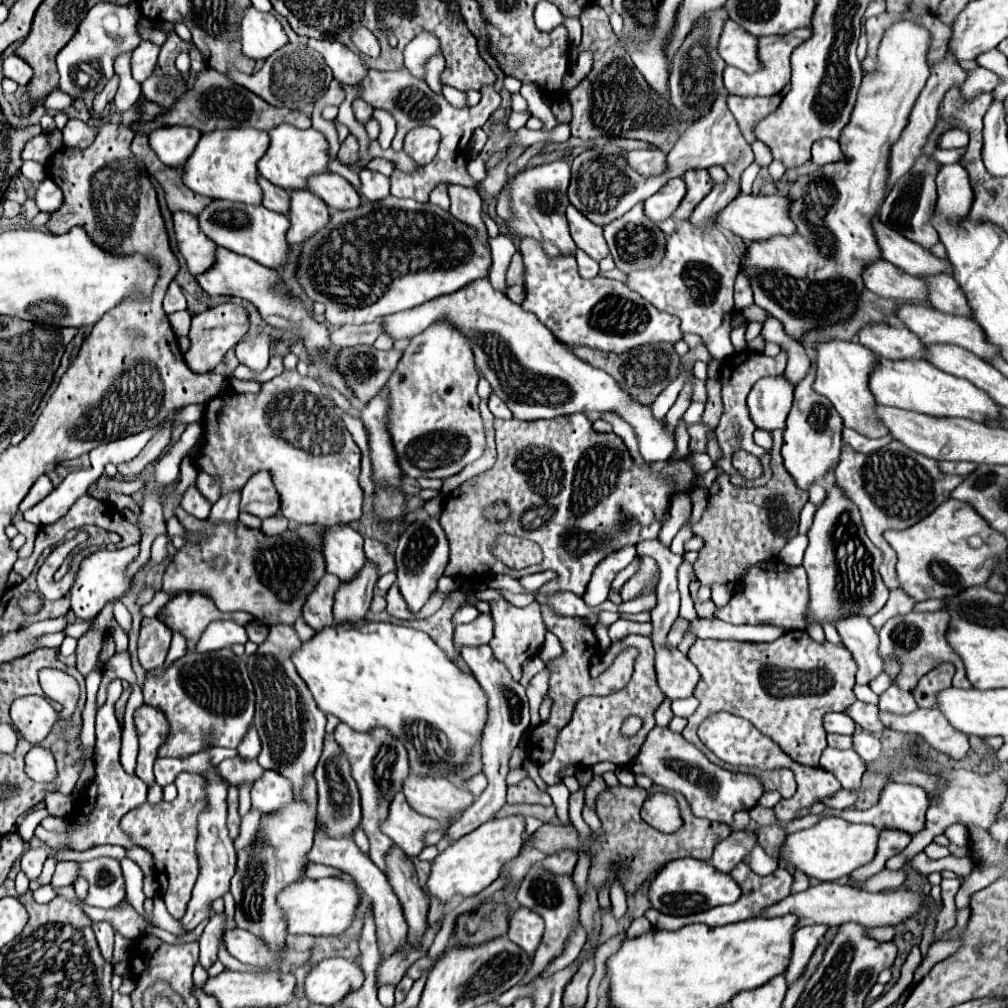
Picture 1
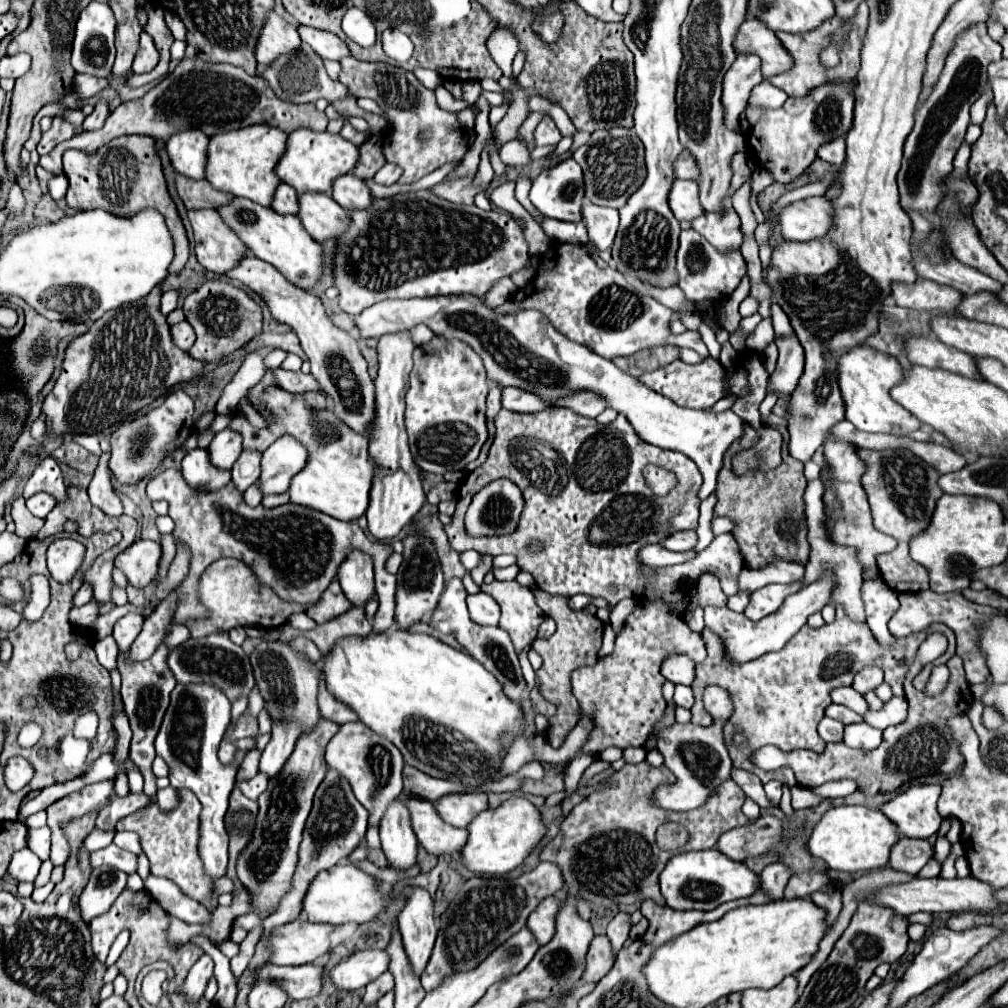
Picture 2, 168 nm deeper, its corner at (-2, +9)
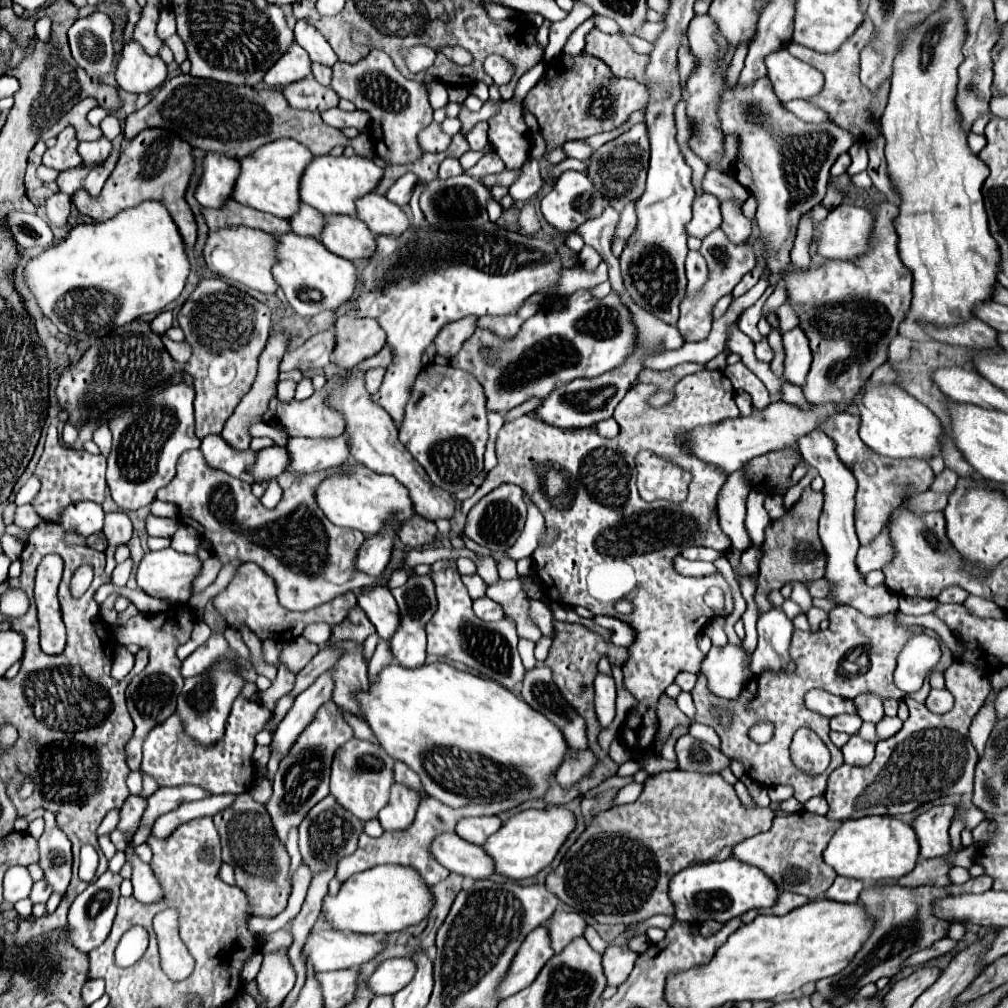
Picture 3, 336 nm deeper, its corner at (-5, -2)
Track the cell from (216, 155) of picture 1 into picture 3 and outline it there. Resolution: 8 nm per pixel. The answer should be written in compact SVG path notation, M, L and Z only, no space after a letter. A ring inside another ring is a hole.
M277 139L255 149L249 157L239 159L241 169L233 187L233 199L257 211L263 211L281 219L289 219L297 211L299 179L301 179L301 173L305 171L305 165L309 165L311 159L313 155L309 153L309 149L305 149L305 145L293 139Z

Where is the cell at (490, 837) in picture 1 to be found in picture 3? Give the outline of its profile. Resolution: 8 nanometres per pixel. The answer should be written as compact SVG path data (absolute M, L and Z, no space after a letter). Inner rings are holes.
M549 805L545 809L527 809L509 817L497 833L493 833L483 849L495 861L495 873L509 879L525 879L537 875L557 855L567 835L575 829L575 817L569 809Z

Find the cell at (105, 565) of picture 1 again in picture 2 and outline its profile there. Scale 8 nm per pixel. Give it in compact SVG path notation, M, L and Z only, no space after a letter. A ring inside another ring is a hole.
M136 540L132 546L128 546L114 558L114 566L118 566L126 574L132 586L144 588L158 576L160 556L160 544L152 540Z

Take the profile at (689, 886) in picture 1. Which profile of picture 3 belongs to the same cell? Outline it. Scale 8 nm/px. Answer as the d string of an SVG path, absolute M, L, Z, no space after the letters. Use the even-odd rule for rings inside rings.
M735 857L725 861L711 861L701 865L691 865L679 871L669 883L669 899L675 907L675 919L701 925L707 919L725 923L733 917L747 913L749 909L761 909L773 905L777 899L777 889L767 877L753 865L743 865Z

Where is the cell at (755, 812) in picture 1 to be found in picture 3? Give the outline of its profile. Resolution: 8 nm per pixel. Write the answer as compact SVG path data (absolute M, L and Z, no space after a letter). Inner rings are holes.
M935 805L929 811L915 817L911 825L917 833L921 857L925 859L943 857L945 853L951 851L949 849L949 825L951 825L953 813L955 813L953 805Z

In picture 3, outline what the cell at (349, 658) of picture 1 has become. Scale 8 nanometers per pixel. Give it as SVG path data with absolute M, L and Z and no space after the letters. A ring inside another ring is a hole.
M397 661L385 665L367 691L355 695L359 709L375 733L381 747L397 761L411 767L425 785L425 791L445 805L461 807L467 803L485 803L501 799L533 801L541 799L549 787L549 777L567 753L565 739L557 725L531 709L509 689L491 679L459 671L445 661L425 663L409 669Z

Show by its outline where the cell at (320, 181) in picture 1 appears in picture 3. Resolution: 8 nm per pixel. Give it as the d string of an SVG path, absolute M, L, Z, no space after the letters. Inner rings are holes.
M367 193L357 199L357 217L373 235L397 235L409 227L409 219L403 209L377 193Z

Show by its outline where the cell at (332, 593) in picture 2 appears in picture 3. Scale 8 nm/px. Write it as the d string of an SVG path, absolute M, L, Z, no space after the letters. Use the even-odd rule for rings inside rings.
M351 607L345 621L341 621L339 625L333 625L333 633L331 633L331 641L357 641L363 643L371 633L375 633L373 623L367 619L367 615L359 609L359 607Z

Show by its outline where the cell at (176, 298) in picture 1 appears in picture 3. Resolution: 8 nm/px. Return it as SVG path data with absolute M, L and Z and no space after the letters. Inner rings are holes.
M163 311L163 313L159 313L159 315L151 321L151 329L153 329L155 333L159 333L159 335L163 335L171 325L173 325L173 313L171 313L171 311Z

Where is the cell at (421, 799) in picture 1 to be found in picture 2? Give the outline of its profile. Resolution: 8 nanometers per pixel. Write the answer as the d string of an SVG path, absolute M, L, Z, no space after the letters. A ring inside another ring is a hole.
M448 794L432 802L438 814L456 828L466 828L476 814L488 808L486 794Z

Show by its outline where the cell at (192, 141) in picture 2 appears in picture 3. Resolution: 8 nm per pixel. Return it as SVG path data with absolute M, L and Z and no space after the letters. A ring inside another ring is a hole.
M207 151L201 167L203 167L203 173L195 189L195 199L203 207L223 205L223 201L231 197L233 181L237 179L237 173L239 173L237 161L215 151Z

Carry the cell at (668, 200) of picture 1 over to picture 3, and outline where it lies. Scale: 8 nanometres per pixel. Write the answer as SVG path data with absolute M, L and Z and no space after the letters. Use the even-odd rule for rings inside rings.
M699 195L693 201L693 219L687 223L687 233L703 239L709 235L709 231L717 229L721 225L721 213L719 213L719 201L713 195Z

